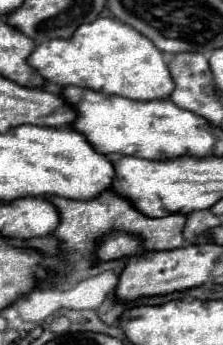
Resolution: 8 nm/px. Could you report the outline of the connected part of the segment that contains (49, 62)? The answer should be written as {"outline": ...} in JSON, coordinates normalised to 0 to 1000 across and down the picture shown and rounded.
{"outline":[[[439,49],[413,67],[359,72],[323,107],[188,119],[126,165],[126,188],[152,194],[206,235],[251,246],[350,246],[484,275],[538,275],[610,293],[744,287],[780,264],[753,188],[726,148],[691,136],[664,107],[637,107],[601,78],[511,49]]]}

